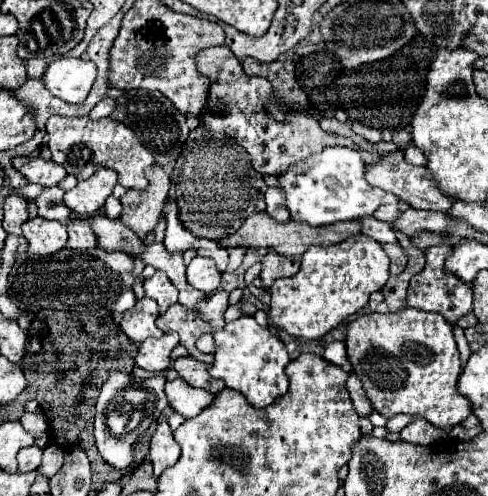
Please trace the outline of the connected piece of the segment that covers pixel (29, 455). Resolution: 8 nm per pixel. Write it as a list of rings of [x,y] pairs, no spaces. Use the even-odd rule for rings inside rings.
[[[39,446],[23,448],[23,450],[17,454],[17,460],[19,460],[19,468],[17,468],[17,472],[27,474],[27,472],[37,470],[39,464],[41,464],[41,456],[43,456],[43,450],[41,450]]]

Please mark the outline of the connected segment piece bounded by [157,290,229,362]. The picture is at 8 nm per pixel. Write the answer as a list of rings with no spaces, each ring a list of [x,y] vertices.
[[[219,290],[207,296],[199,304],[199,310],[183,310],[183,306],[173,304],[163,316],[157,318],[157,328],[161,328],[163,332],[177,332],[181,338],[181,344],[189,350],[191,356],[203,362],[213,362],[211,356],[201,354],[195,348],[195,340],[205,332],[213,334],[217,328],[225,326],[223,314],[229,306],[227,298],[229,294],[225,290]]]

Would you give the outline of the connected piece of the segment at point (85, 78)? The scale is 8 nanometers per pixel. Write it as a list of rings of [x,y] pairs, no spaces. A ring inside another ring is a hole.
[[[57,58],[49,62],[49,66],[45,68],[43,84],[53,96],[69,104],[79,104],[87,98],[95,74],[97,74],[97,66],[91,60]]]

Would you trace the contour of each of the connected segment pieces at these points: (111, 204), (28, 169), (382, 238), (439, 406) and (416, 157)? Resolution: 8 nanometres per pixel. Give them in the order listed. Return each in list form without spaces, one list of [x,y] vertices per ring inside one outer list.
[[[109,196],[107,202],[105,202],[105,206],[103,206],[103,214],[107,218],[119,218],[119,214],[121,214],[121,202],[117,198]]]
[[[41,156],[13,158],[13,166],[29,182],[35,182],[35,184],[41,184],[41,186],[57,186],[67,176],[63,166],[59,166],[55,162],[47,162]]]
[[[367,216],[367,218],[359,220],[359,222],[361,222],[361,234],[365,234],[365,236],[369,236],[369,238],[381,242],[381,244],[397,242],[395,232],[391,230],[391,226],[387,222],[381,222],[381,220],[373,218],[373,216]]]
[[[403,308],[387,314],[361,314],[347,326],[347,358],[353,374],[363,382],[363,388],[373,408],[385,418],[395,414],[415,414],[429,420],[437,428],[453,428],[471,414],[471,404],[457,392],[457,378],[461,374],[459,350],[453,338],[453,328],[443,320],[439,312],[423,312],[415,308]]]
[[[409,146],[409,148],[405,148],[403,150],[403,154],[405,154],[405,160],[409,162],[409,164],[419,164],[419,166],[425,166],[425,156],[423,156],[423,152],[421,150],[417,150],[417,146]]]

